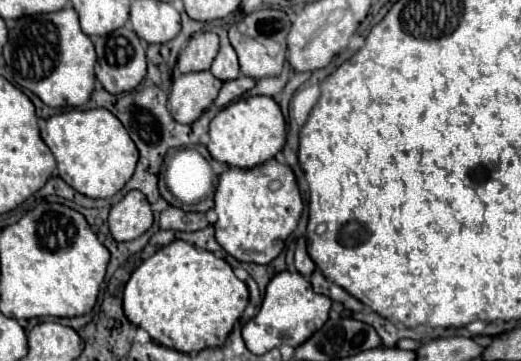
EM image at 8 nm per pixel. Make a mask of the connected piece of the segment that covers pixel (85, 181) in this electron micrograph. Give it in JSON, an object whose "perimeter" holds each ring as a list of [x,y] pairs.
{"perimeter":[[[72,109],[52,115],[42,131],[44,143],[58,161],[58,175],[78,193],[94,199],[116,195],[134,175],[138,149],[128,131],[108,109]]]}

